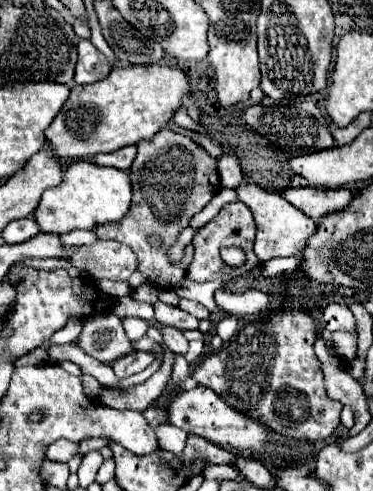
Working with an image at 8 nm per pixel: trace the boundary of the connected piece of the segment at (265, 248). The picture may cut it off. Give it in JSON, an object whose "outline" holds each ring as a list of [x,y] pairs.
{"outline":[[[243,183],[237,189],[239,201],[243,201],[257,223],[257,239],[255,239],[255,255],[259,257],[261,263],[273,259],[273,257],[291,257],[291,255],[301,255],[305,249],[307,239],[315,233],[317,229],[317,221],[313,221],[311,217],[307,217],[301,209],[293,207],[289,201],[283,201],[281,195],[269,193],[265,189],[261,189],[259,185],[255,187],[253,183]]]}

